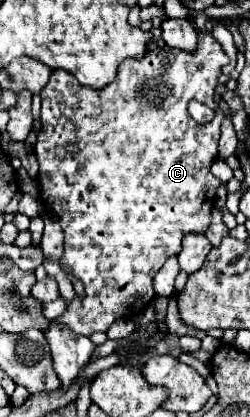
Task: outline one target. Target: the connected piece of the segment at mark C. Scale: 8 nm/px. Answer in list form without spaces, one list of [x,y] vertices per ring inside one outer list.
[[[199,31],[197,35],[199,35],[199,45],[193,53],[187,53],[181,49],[171,49],[171,47],[157,47],[157,49],[147,49],[147,53],[141,59],[125,59],[117,69],[115,81],[105,85],[101,91],[91,91],[77,83],[69,83],[71,75],[63,69],[53,71],[49,83],[41,91],[41,129],[37,133],[37,143],[35,143],[37,145],[37,161],[39,161],[39,195],[41,195],[41,201],[45,203],[45,207],[51,213],[55,213],[55,217],[59,219],[61,229],[65,233],[65,241],[63,241],[65,253],[63,253],[61,261],[63,261],[63,265],[73,269],[75,277],[79,277],[83,281],[85,293],[87,293],[85,299],[73,299],[73,303],[67,305],[67,311],[57,321],[69,325],[79,335],[89,337],[95,331],[107,331],[109,325],[117,319],[135,319],[153,301],[153,297],[155,297],[153,279],[171,255],[179,255],[183,237],[189,233],[201,235],[211,225],[211,209],[215,205],[215,197],[217,197],[217,189],[221,187],[221,181],[211,175],[209,167],[217,159],[217,153],[219,153],[217,147],[219,147],[223,115],[217,113],[215,115],[217,119],[213,119],[207,125],[201,125],[201,123],[195,123],[193,117],[189,115],[187,103],[191,99],[197,99],[199,103],[205,103],[217,111],[217,103],[213,101],[217,77],[221,75],[221,67],[229,63],[229,57],[225,55],[221,43],[211,33]]]

